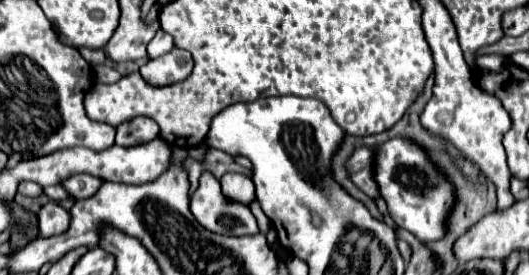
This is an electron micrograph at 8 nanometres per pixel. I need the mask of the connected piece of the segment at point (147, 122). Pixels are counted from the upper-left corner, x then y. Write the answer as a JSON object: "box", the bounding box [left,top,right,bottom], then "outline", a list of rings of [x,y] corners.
{"box":[117,117,159,147],"outline":[[[135,117],[117,127],[117,145],[133,147],[147,143],[159,135],[159,125],[149,117]]]}

